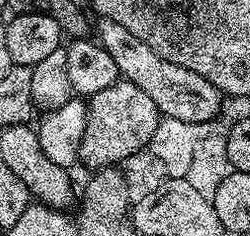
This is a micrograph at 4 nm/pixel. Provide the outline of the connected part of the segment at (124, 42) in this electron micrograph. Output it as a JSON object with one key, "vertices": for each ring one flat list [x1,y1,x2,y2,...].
{"vertices":[[99,19,96,24,96,39,104,46,104,50,108,50,108,54,112,54,121,79,140,86,156,102,163,117,209,125,213,116,221,110,224,94,216,86,212,86,208,78,196,74,196,70,188,70,184,66,176,66,176,62,160,58,160,54,152,50,152,46,128,34,124,26,111,20]]}

